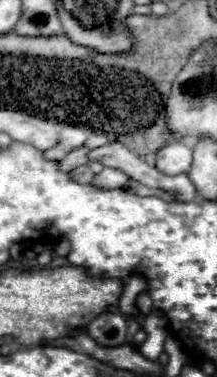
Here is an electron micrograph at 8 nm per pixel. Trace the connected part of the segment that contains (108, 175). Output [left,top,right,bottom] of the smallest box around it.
[91,169,127,189]

